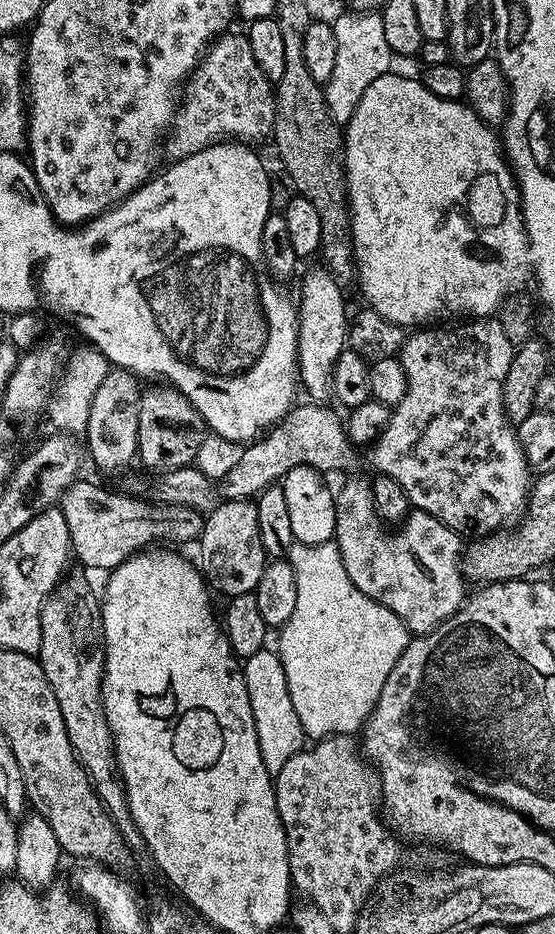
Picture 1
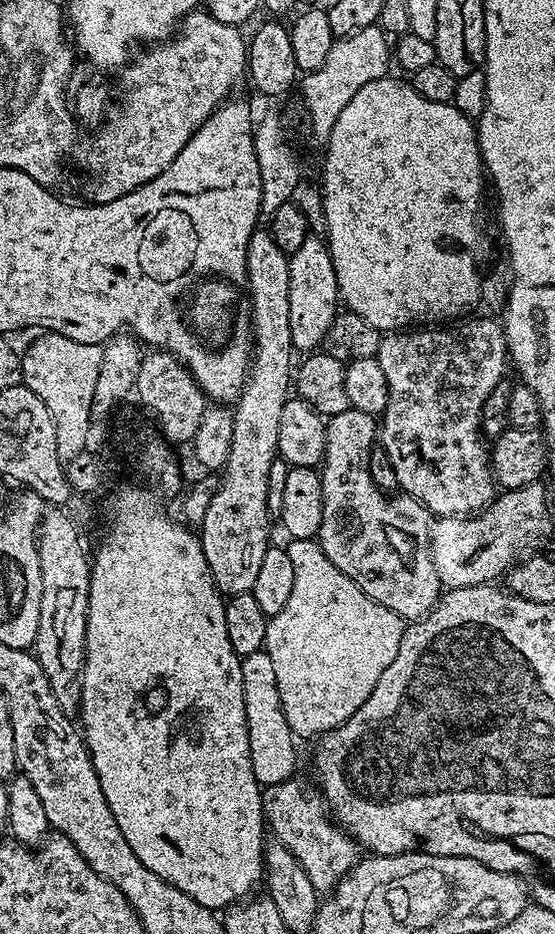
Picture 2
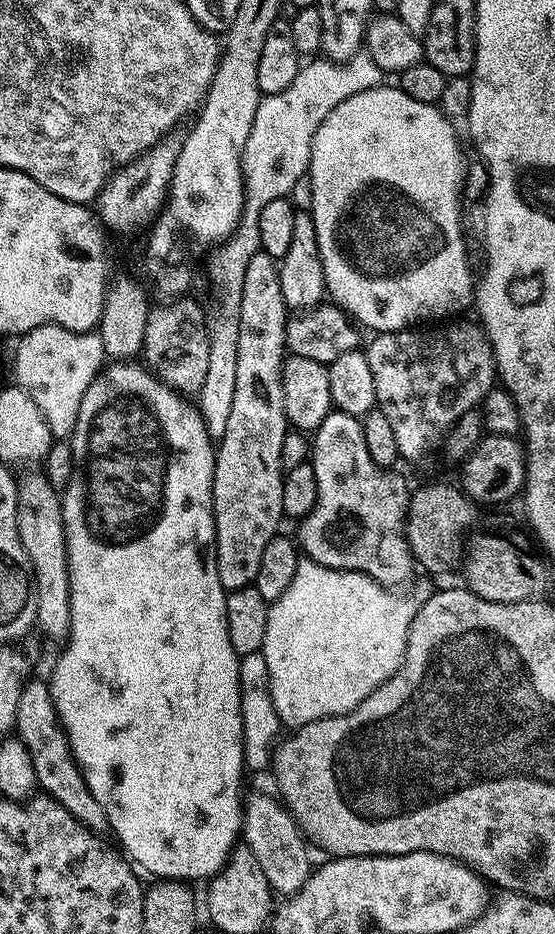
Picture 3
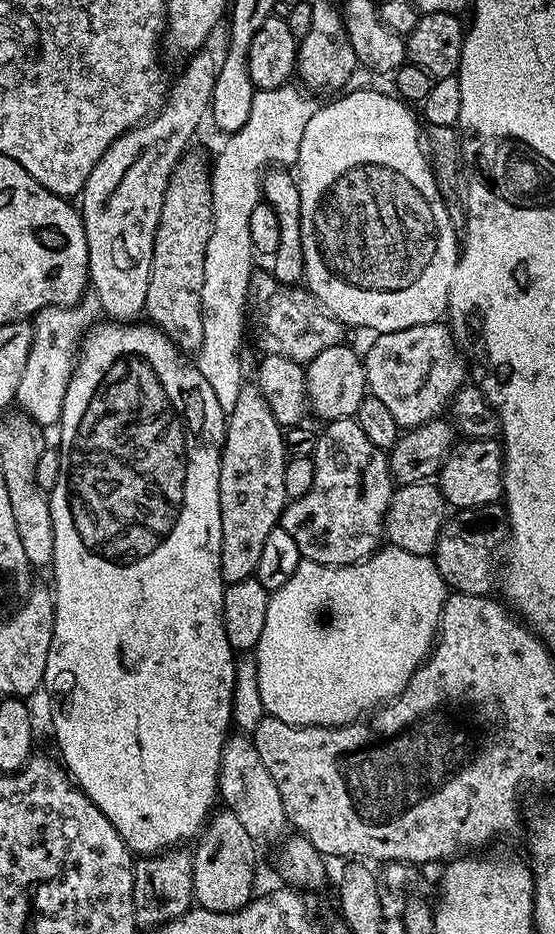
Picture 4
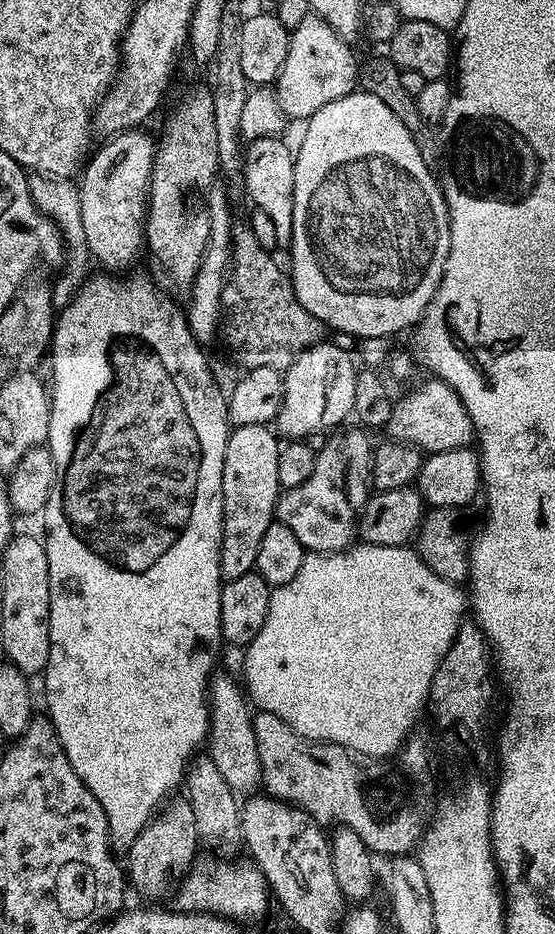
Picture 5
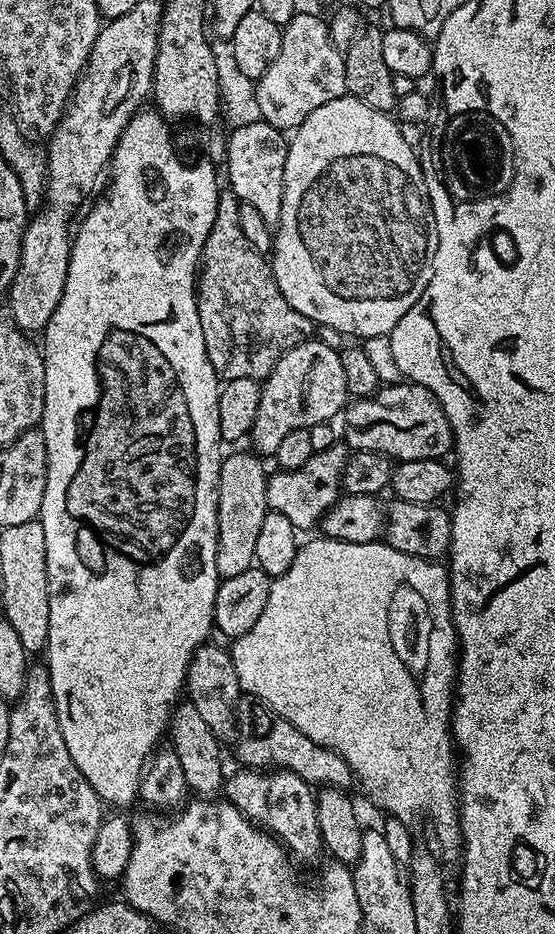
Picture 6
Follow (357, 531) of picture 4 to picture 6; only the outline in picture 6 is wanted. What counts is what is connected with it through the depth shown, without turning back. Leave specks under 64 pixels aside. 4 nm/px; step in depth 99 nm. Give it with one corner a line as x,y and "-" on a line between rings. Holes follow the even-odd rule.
337,442
330,446
330,450
313,452
310,462
298,466
298,470
281,468
273,471
266,486
266,502
269,509
283,514
289,522
294,522
297,530
315,529
342,495
343,472
346,470
349,455
348,445

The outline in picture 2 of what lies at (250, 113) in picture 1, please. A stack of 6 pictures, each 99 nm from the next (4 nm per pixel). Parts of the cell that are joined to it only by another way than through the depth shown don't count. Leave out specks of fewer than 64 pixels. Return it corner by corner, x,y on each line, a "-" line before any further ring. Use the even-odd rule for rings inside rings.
197,10
191,12
189,16
185,16
180,21
175,32
171,37
163,42
158,42
144,52
140,57
133,59
119,73
120,76
120,109
116,112
112,124
108,124
93,140
88,140
76,152
76,160
82,167
88,171
88,185
85,186
84,192
89,201
94,204
105,204
106,202
114,202
118,198
122,198
127,192
133,192
138,186
142,186
146,182
150,182
154,178
158,178
158,174
162,174
162,170
166,170
166,166
170,166
170,162
174,162
174,158
178,158
178,154
182,154
182,150
186,146
186,142
190,142
190,138
202,126
202,122
206,122
206,118
210,118
210,114
214,114
214,110
219,108
225,100
233,95
232,87
241,79
245,79
248,71
248,40
243,36
241,29
235,24
227,24
226,22
218,22
218,18
214,18
207,10

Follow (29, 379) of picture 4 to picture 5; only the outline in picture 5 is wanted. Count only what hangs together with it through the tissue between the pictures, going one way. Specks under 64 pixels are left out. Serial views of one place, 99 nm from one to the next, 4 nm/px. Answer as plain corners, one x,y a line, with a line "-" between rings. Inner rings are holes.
39,174
31,175
28,179
31,198
44,216
50,217
59,225
65,243
65,263
56,284
53,283
52,304
58,310
63,310
81,290
81,286
89,279
88,266
91,262
91,252
86,242
86,232
82,223
82,206
79,187
69,179
62,180
56,177
47,178

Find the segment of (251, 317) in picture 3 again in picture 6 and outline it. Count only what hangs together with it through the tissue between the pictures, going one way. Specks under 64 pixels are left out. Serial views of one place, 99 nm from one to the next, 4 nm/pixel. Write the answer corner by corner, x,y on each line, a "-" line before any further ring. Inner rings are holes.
247,451
236,452
233,456
225,455
220,461
216,565
221,580
234,578
242,574
242,570
254,567
256,563
254,549
258,543
258,533
270,510
266,502
269,473
264,472
265,461
255,451

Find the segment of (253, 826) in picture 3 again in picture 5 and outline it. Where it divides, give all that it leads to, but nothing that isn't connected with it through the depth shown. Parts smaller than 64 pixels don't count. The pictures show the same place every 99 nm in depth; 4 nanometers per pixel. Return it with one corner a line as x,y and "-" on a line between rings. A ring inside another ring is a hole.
229,674
213,675
208,686
207,751
212,761
226,778
230,790
247,798
261,787
264,779
262,762
258,758
258,741
254,738
253,705
237,677
-
237,684
237,685
236,685
-
257,787
257,788
256,788

